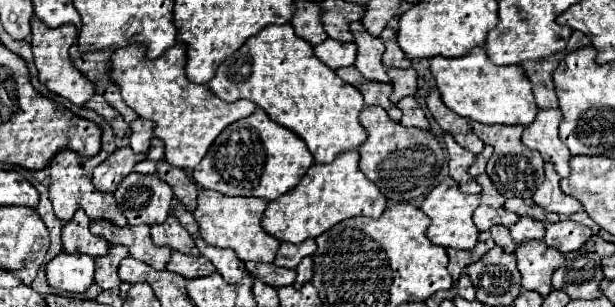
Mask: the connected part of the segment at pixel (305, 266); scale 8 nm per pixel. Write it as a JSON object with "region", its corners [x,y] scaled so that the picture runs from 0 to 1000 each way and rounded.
{"region":[[[494,837],[488,850],[488,863],[481,870],[481,883],[485,883],[485,909],[481,909],[478,935],[491,935],[494,922],[501,922],[507,909],[507,844],[504,837]]]}

